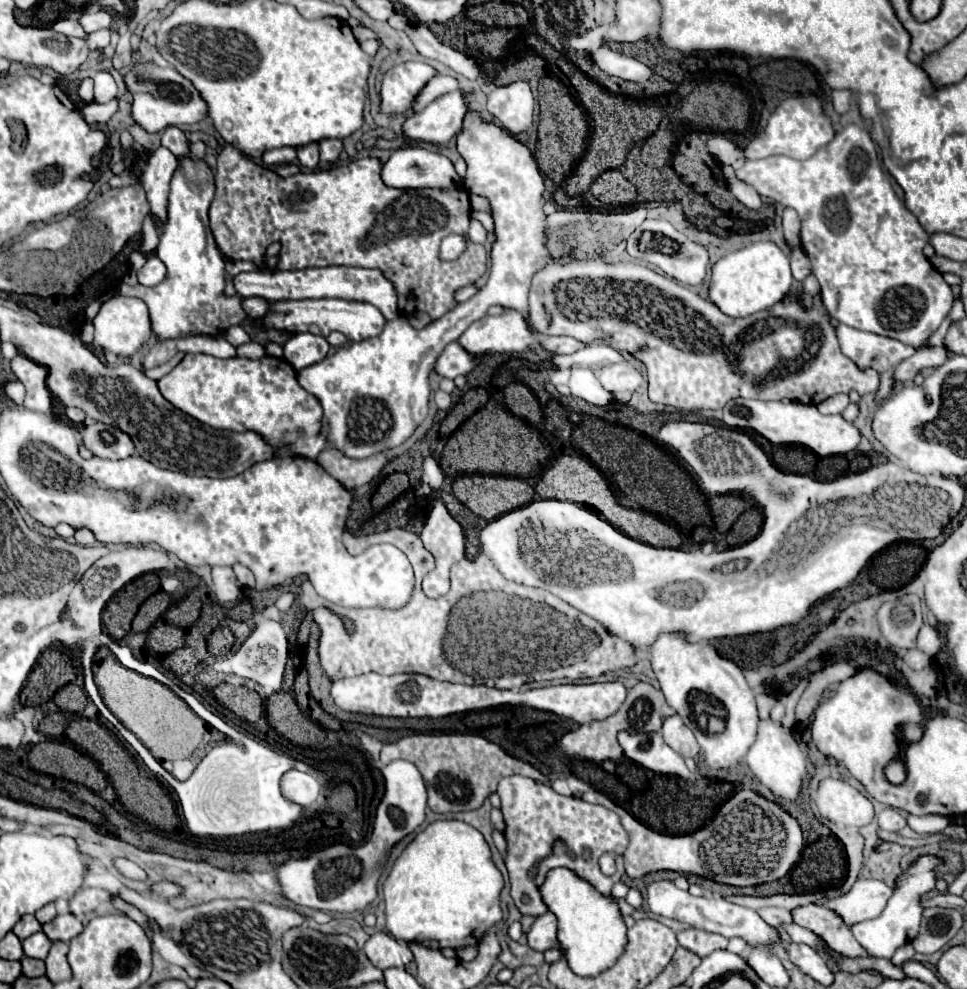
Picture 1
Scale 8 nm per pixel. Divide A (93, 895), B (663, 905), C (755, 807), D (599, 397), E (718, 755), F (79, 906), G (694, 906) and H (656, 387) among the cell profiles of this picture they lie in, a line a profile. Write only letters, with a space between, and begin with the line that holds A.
A F
B G
C
D
E
H

